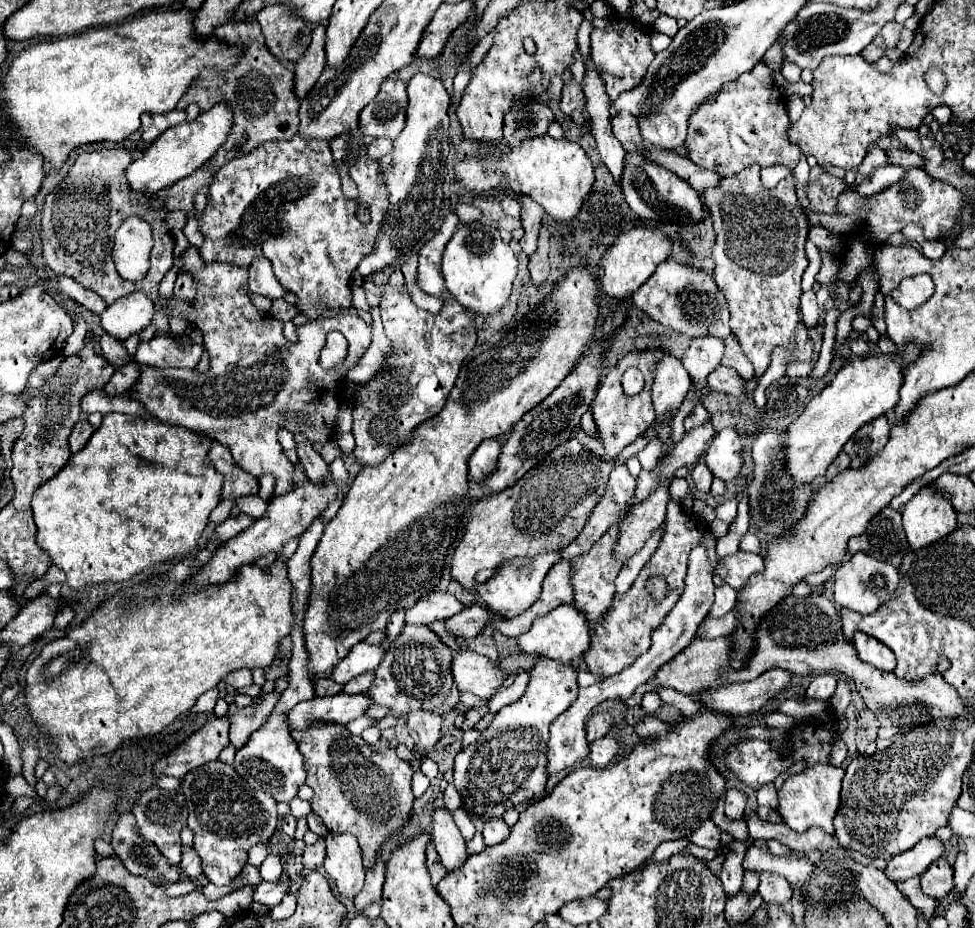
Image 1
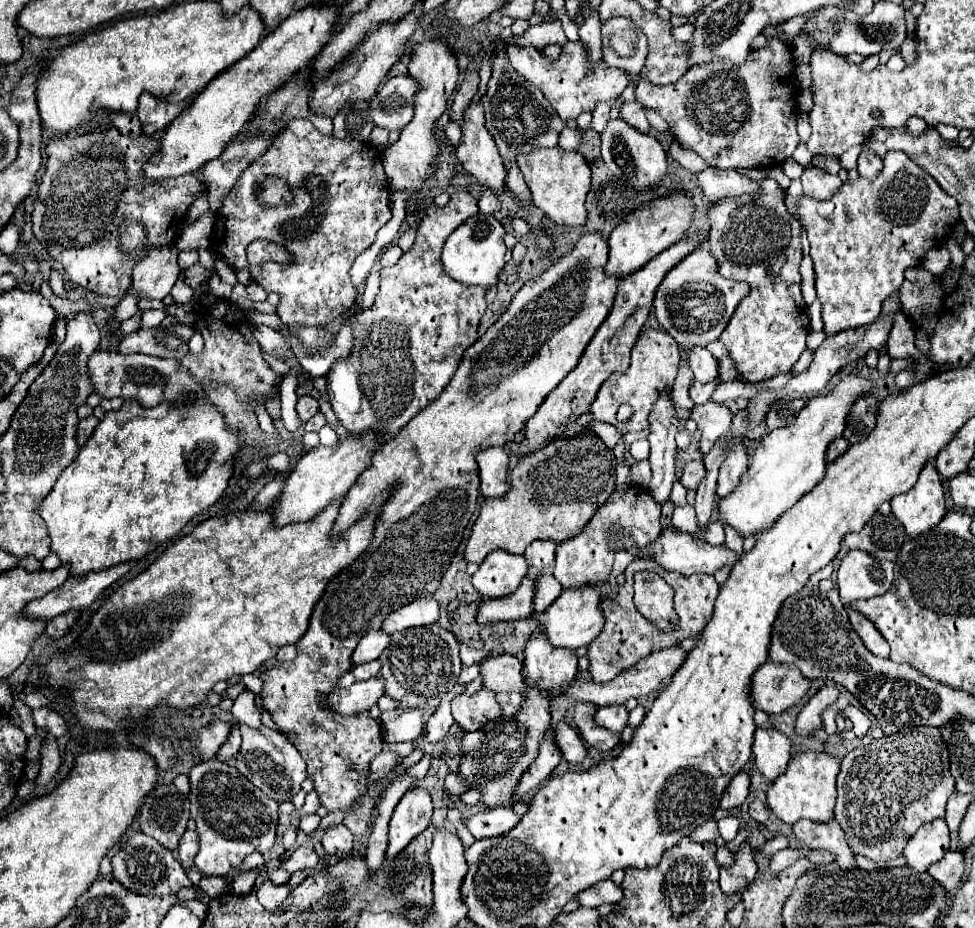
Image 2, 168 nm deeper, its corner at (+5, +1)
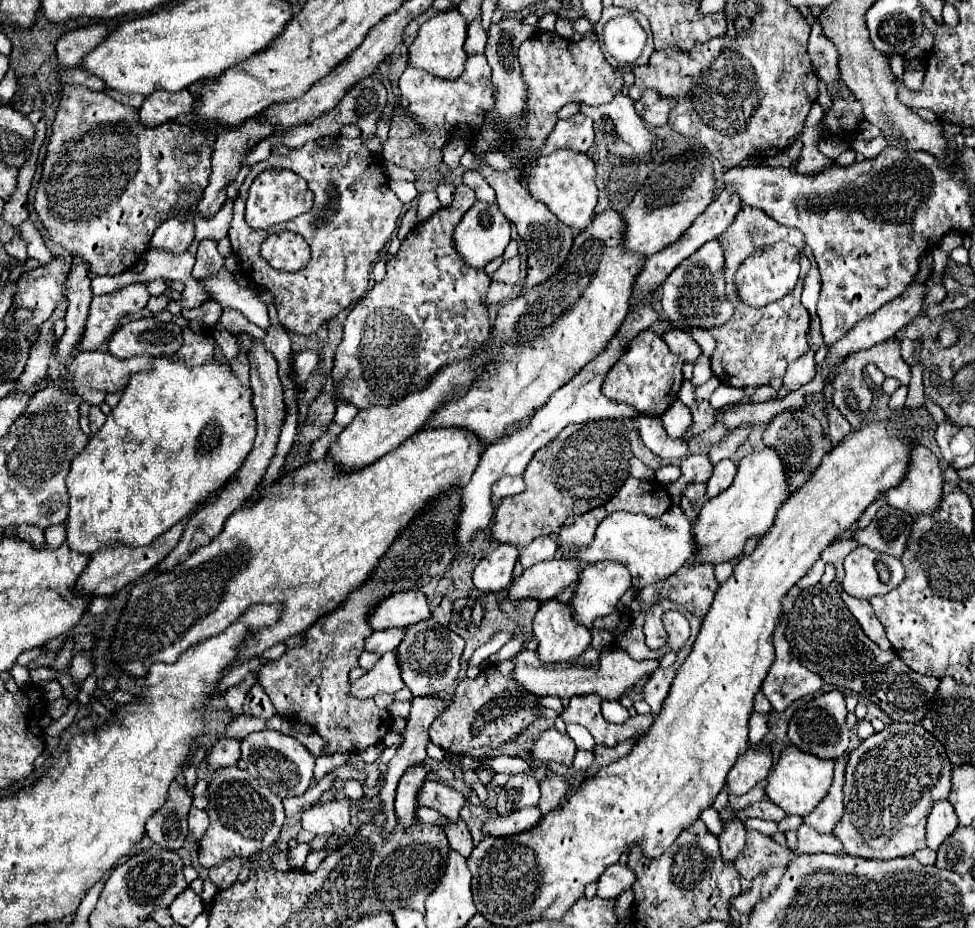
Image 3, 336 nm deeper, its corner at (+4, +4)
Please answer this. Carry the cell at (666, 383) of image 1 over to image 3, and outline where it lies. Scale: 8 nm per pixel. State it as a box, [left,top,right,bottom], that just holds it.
[655,467,681,483]

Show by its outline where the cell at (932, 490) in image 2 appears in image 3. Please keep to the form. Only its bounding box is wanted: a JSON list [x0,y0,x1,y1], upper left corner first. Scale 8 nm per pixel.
[883,443,943,519]

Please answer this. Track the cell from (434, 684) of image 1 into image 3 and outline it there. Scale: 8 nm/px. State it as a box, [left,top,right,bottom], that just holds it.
[397,619,465,697]

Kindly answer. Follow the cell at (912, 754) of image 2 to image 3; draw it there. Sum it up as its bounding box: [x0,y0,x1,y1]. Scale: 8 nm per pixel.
[833,723,953,859]

